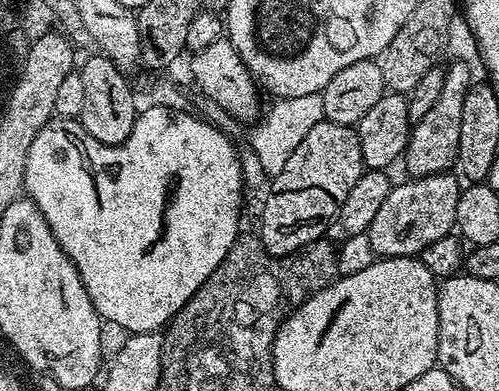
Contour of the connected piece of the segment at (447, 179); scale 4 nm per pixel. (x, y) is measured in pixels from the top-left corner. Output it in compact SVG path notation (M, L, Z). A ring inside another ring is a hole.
M453 173L418 175L406 178L406 183L390 186L387 201L383 201L375 221L371 221L368 234L371 249L377 257L394 259L408 255L420 256L427 245L435 245L439 237L450 234L457 226L457 206L463 190Z

